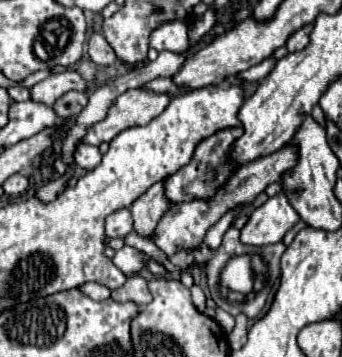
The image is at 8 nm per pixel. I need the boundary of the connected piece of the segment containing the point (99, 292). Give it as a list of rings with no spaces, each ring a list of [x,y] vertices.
[[[85,282],[85,286],[81,286],[79,290],[81,290],[85,296],[93,298],[93,300],[107,300],[109,294],[111,294],[109,288],[105,288],[105,286],[97,284],[97,282]]]

